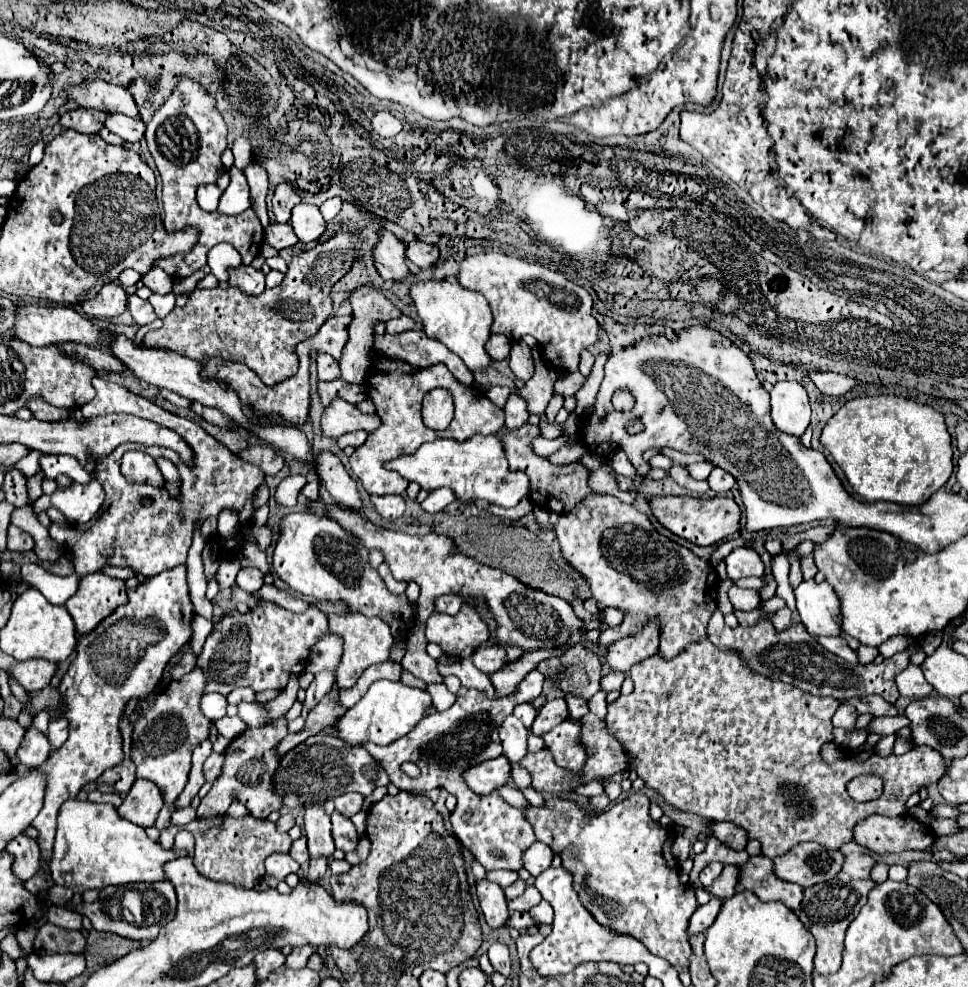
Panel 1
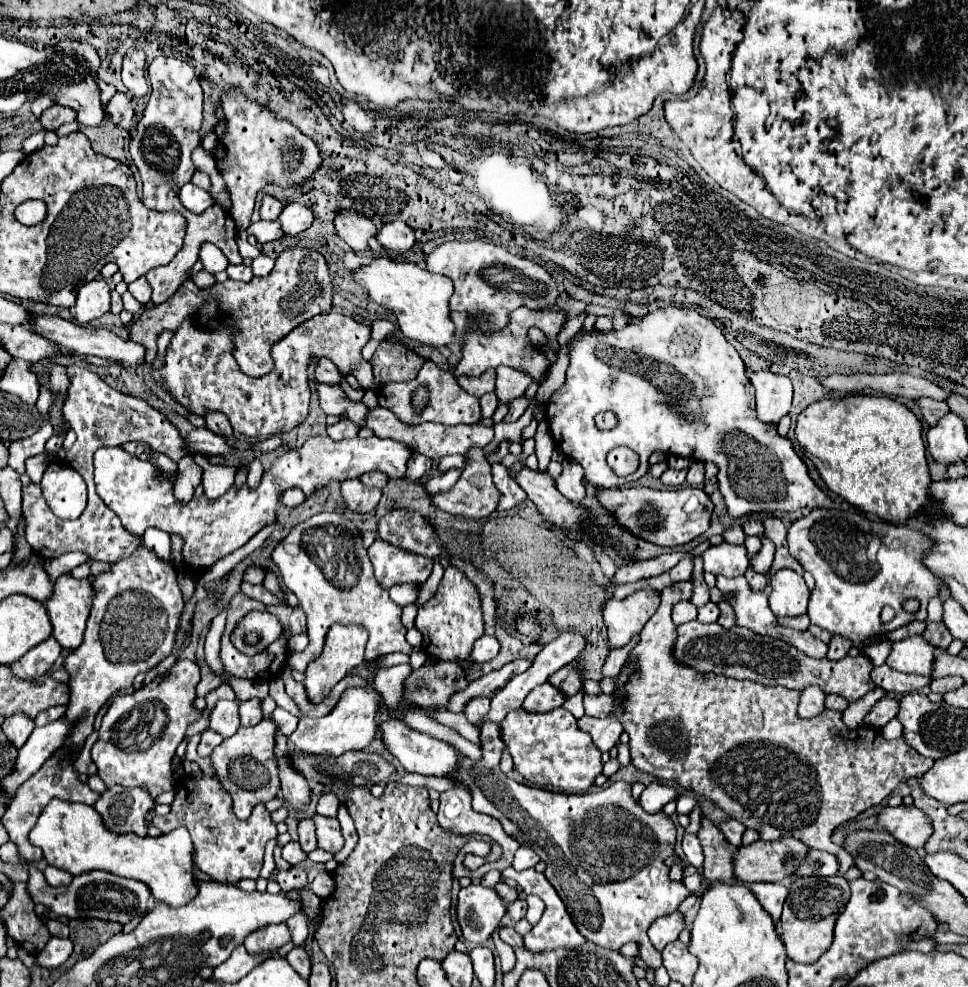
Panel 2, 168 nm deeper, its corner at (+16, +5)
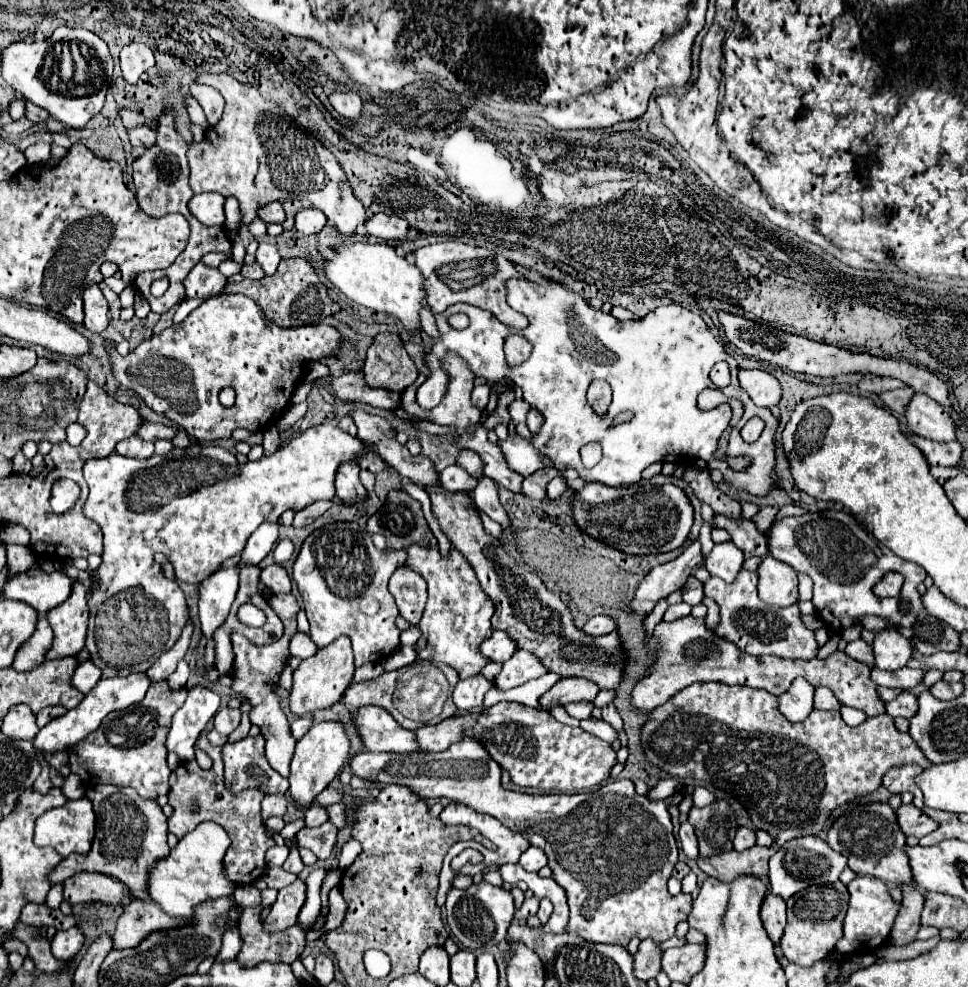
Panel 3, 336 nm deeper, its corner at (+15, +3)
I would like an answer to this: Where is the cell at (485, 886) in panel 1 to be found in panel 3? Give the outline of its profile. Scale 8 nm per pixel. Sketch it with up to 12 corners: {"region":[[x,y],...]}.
{"region":[[485,881],[447,895],[451,933],[473,953],[505,941],[511,893]]}

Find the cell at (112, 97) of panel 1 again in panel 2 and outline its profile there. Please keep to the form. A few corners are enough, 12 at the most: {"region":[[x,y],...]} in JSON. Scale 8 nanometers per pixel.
{"region":[[116,93],[106,105],[112,121],[136,129],[136,111],[124,93]]}

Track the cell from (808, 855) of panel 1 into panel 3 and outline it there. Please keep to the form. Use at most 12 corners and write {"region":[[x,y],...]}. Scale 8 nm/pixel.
{"region":[[753,845],[711,859],[697,857],[709,877],[731,883],[741,875],[767,881],[777,849]]}

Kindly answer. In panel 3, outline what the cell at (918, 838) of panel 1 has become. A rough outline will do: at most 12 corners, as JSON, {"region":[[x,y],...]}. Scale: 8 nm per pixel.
{"region":[[915,805],[897,809],[897,823],[917,839],[937,829],[937,823]]}

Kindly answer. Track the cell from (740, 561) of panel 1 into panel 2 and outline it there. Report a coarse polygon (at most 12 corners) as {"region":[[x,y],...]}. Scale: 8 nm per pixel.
{"region":[[710,545],[704,571],[724,577],[750,567],[744,545]]}

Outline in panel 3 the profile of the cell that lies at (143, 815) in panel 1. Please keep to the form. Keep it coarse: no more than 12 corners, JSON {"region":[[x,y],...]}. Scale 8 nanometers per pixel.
{"region":[[89,787],[93,847],[51,885],[83,869],[147,901],[147,869],[169,853],[167,817],[129,787]]}

